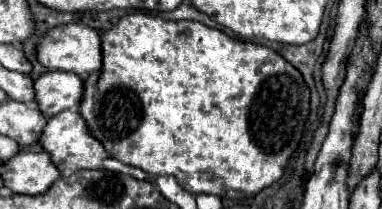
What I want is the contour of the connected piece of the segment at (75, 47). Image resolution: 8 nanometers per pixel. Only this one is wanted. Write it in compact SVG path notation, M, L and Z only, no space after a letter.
M68 23L52 29L48 35L42 37L38 43L38 61L48 67L48 69L58 69L58 71L70 71L80 77L86 77L92 71L100 69L100 35L96 29L82 25L82 23Z

